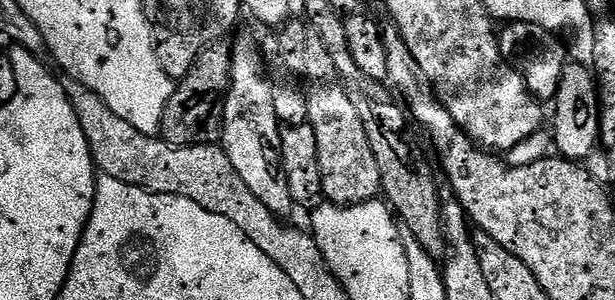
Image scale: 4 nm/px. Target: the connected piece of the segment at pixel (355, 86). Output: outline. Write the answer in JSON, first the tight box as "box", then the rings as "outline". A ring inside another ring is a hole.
{"box":[331,50,447,257],"outline":[[[331,50],[331,61],[335,61],[335,69],[339,69],[339,77],[345,82],[345,87],[348,89],[351,97],[351,105],[355,105],[355,109],[359,109],[359,118],[363,120],[363,129],[367,129],[367,141],[371,141],[371,153],[375,153],[375,161],[381,167],[381,190],[384,198],[388,200],[392,210],[399,216],[404,230],[413,234],[415,241],[419,241],[419,245],[423,245],[423,249],[427,249],[429,255],[434,257],[444,256],[447,251],[447,244],[445,241],[445,227],[441,223],[443,196],[437,192],[437,183],[433,180],[432,173],[429,171],[416,171],[413,168],[413,159],[409,156],[409,151],[405,148],[404,141],[397,139],[396,133],[389,131],[388,125],[373,112],[373,107],[369,104],[369,99],[365,95],[371,94],[376,87],[379,87],[378,80],[369,79],[367,73],[363,73],[363,69],[359,69],[359,65],[355,65],[355,60],[347,50]]]}

